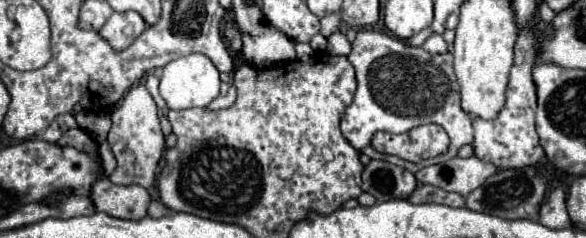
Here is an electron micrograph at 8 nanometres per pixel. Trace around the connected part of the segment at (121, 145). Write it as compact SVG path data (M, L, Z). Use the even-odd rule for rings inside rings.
M141 84L133 86L125 94L121 104L113 112L113 126L111 126L111 132L107 136L107 142L113 150L115 160L117 160L117 168L113 170L109 180L113 184L119 184L119 186L139 184L143 188L151 188L155 182L155 168L157 168L159 158L165 150L165 138L163 138L163 132L159 128L157 106L155 106L155 102L153 102L153 98L145 86L141 86Z

